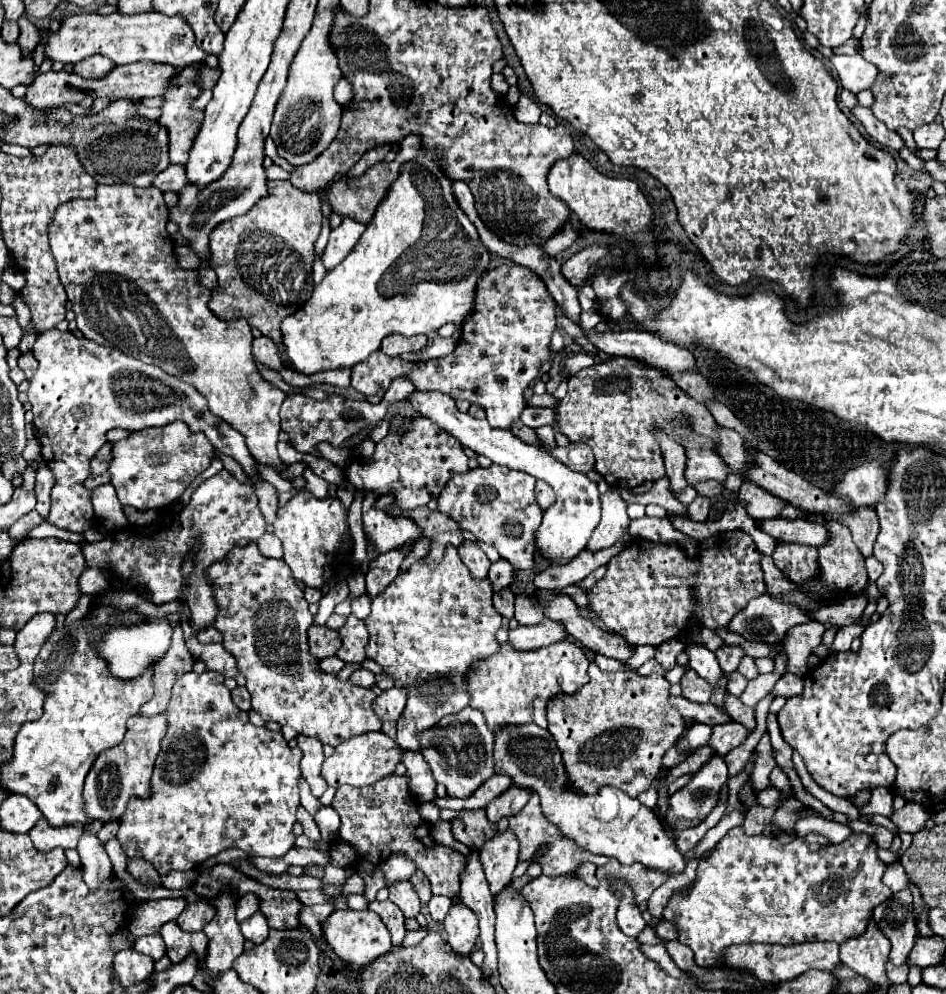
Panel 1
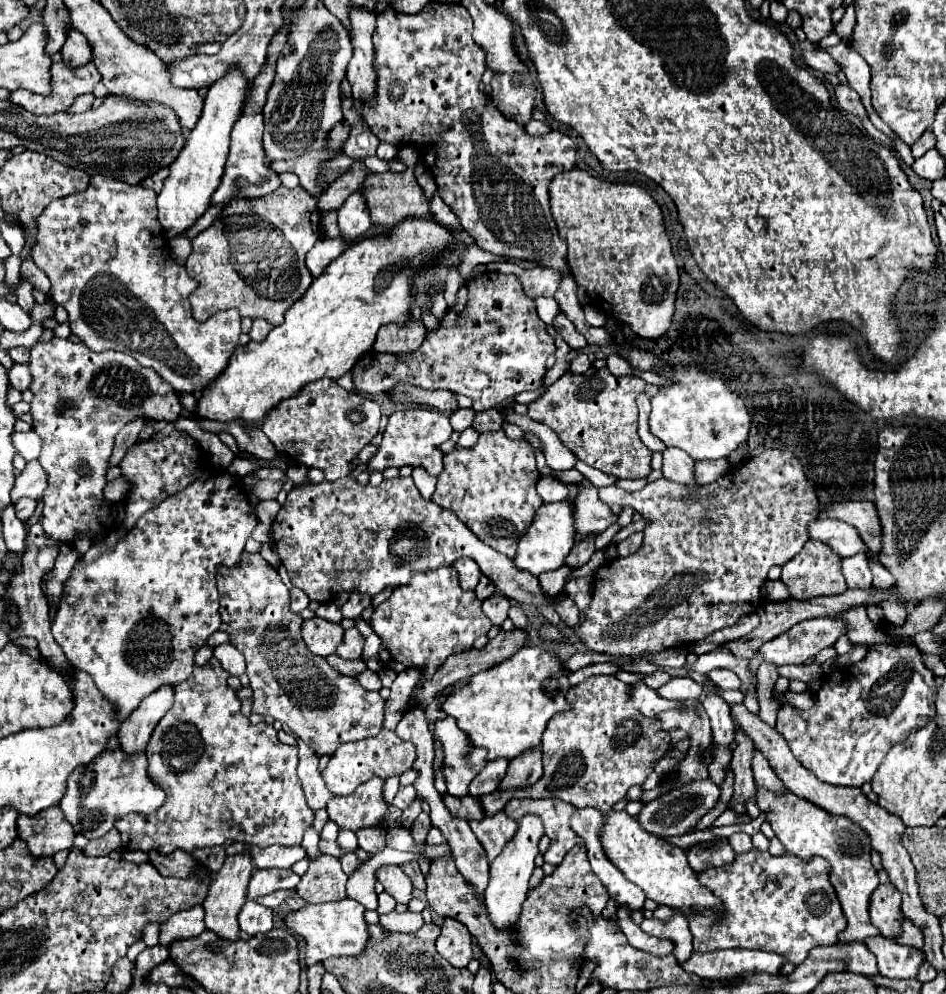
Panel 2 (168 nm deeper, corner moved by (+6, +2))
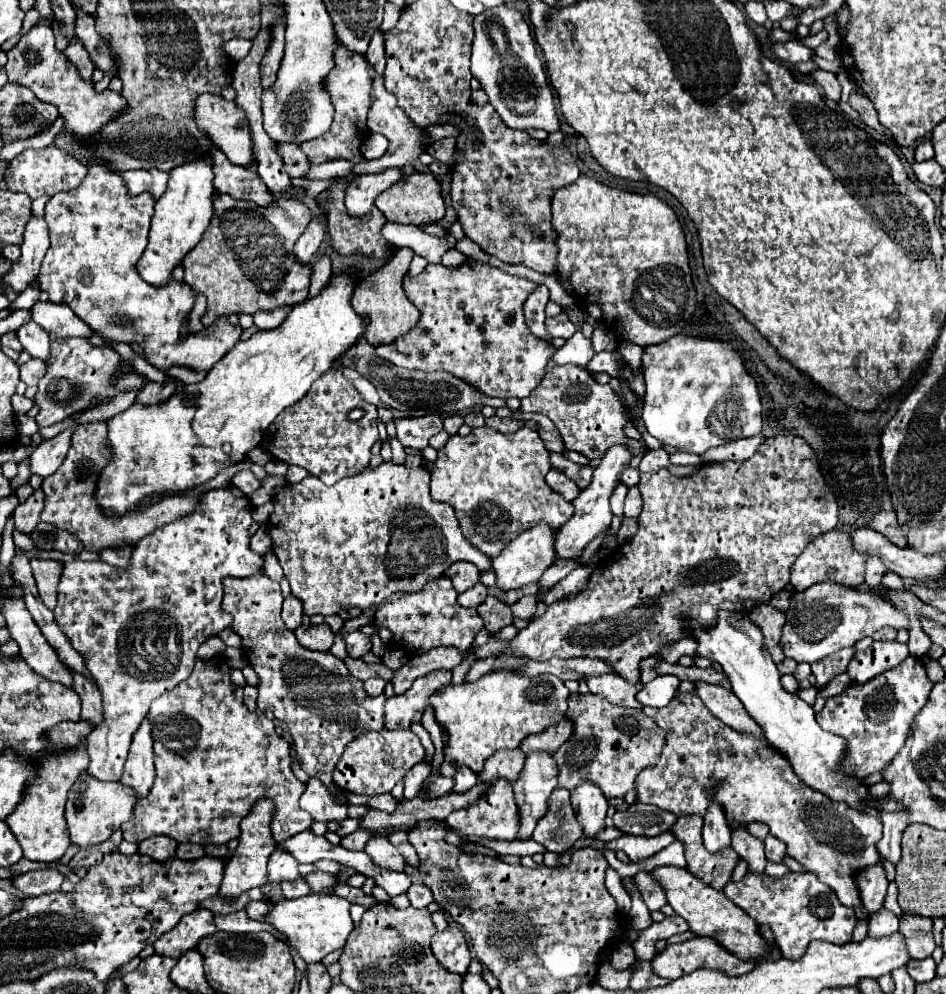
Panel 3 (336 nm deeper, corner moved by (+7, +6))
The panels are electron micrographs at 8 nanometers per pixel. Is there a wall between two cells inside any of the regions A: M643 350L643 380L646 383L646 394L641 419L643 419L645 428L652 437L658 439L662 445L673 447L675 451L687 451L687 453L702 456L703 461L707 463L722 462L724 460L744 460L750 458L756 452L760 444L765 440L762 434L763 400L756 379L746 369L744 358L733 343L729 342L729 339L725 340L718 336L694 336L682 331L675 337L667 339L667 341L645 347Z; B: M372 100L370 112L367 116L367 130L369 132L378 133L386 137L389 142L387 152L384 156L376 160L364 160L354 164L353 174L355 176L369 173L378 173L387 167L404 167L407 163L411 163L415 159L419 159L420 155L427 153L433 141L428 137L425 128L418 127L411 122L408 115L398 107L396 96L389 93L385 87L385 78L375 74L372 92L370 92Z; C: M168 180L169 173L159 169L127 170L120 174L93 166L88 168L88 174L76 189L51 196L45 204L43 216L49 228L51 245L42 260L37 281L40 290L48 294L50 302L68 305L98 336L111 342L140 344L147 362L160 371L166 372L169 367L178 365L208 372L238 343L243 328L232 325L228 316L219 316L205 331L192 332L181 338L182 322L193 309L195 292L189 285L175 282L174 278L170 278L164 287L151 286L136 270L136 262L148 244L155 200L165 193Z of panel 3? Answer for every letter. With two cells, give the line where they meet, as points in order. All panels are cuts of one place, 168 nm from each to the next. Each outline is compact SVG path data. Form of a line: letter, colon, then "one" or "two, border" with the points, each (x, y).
A: two, border (761, 432), (746, 438), (737, 438), (724, 444), (713, 446), (700, 455)
B: one
C: two, border (121, 174), (121, 179), (129, 194), (133, 196), (146, 191), (154, 200)

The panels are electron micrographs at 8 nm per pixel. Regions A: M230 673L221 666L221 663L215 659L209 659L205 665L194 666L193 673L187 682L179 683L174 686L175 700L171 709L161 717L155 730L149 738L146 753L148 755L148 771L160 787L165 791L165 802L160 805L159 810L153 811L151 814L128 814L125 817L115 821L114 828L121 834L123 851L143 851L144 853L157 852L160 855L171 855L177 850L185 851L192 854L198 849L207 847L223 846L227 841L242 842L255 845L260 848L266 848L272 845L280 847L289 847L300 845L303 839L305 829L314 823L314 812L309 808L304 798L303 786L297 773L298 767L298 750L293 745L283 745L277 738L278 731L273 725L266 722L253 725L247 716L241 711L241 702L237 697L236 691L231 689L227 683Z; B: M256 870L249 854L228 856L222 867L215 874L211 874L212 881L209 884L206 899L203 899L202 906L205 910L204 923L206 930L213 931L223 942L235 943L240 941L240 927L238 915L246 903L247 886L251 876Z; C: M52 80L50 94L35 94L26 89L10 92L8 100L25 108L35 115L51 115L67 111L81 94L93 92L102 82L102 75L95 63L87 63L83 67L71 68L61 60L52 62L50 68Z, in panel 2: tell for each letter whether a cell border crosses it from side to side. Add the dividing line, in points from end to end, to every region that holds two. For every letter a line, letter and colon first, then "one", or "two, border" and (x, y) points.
A: one
B: one
C: one

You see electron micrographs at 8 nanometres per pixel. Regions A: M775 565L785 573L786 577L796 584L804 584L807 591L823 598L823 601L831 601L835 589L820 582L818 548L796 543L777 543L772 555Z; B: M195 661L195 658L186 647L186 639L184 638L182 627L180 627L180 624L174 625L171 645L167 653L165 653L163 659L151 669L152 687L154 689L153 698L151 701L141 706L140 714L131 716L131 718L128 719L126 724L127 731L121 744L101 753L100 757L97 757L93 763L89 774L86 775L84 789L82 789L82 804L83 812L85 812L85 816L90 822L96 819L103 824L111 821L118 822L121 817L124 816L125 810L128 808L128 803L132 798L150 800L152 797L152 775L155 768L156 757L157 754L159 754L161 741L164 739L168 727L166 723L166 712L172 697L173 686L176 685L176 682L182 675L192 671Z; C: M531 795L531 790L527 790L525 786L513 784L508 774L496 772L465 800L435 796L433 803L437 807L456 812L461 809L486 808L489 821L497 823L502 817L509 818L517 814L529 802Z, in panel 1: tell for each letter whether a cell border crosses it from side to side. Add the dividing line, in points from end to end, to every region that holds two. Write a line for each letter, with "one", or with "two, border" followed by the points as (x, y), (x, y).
A: one
B: two, border (140, 713), (146, 717), (162, 712), (165, 713)
C: two, border (512, 784), (493, 799), (486, 808)

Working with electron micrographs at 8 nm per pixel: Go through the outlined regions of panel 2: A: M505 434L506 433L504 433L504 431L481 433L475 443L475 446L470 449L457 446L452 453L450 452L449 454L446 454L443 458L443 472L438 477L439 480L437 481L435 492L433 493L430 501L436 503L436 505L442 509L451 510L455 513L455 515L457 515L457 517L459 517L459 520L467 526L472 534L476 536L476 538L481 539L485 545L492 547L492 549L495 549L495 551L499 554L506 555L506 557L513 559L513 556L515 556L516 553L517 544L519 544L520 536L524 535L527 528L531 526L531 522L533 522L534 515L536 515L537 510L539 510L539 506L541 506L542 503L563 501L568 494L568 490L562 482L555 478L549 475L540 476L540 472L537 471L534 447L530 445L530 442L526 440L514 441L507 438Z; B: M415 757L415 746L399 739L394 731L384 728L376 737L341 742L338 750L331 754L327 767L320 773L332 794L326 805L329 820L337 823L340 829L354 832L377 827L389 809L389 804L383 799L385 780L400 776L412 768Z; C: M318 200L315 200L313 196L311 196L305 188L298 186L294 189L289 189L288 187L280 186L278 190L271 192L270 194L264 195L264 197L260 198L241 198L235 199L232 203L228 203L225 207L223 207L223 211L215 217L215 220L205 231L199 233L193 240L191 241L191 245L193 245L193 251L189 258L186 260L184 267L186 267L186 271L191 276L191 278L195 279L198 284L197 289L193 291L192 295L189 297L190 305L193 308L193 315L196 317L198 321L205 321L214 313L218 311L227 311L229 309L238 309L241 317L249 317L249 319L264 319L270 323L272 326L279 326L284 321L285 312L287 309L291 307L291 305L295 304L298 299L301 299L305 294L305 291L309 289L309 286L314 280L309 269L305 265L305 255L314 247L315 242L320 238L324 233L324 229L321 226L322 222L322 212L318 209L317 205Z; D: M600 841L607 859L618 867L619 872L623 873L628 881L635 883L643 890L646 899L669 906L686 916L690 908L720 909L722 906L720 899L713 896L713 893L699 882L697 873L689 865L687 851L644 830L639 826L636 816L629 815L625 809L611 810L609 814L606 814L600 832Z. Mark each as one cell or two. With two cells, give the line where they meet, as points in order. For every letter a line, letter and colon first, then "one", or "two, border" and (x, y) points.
A: two, border (540, 476), (536, 481), (535, 491), (544, 502)
B: two, border (384, 780), (374, 777), (360, 784), (351, 793), (344, 795), (334, 794), (332, 796)
C: one
D: one

